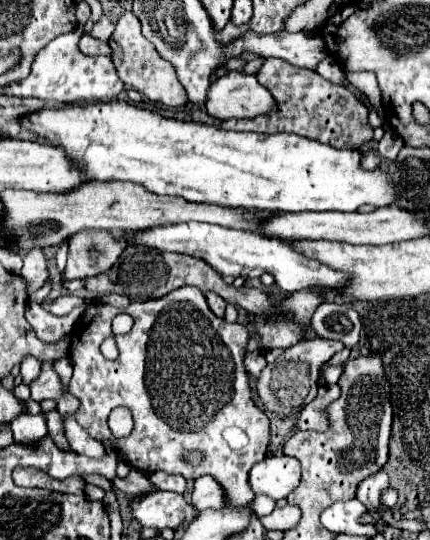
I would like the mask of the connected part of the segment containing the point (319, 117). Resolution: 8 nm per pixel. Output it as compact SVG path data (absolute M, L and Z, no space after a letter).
M264 59L256 73L258 83L264 85L274 101L276 111L254 117L254 119L230 119L222 121L222 129L232 131L256 131L264 135L272 133L294 133L314 141L330 143L340 149L358 149L362 143L372 139L372 127L368 123L368 109L344 87L320 77L316 71L294 67L282 59Z

